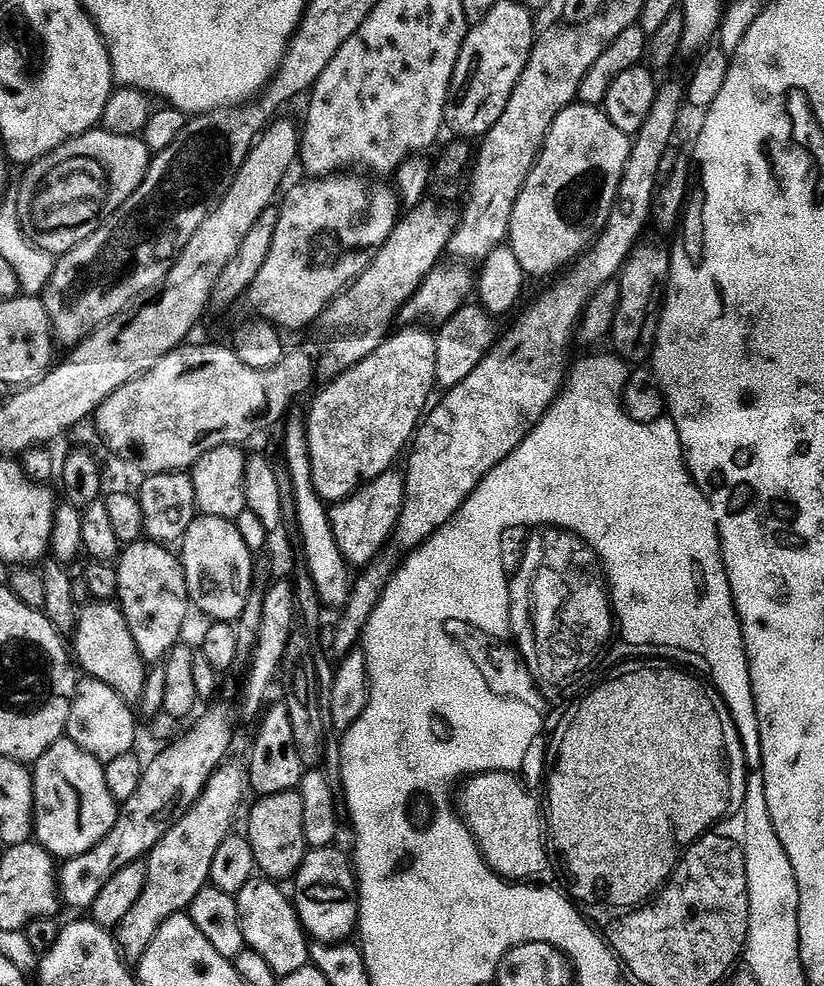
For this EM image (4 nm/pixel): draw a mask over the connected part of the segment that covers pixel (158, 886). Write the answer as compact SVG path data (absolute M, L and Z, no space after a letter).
M236 764L218 768L208 780L200 799L177 819L172 829L158 842L158 846L154 846L154 850L148 853L145 888L118 927L118 939L130 956L143 956L160 927L169 918L191 909L194 898L209 883L214 854L218 854L218 846L222 846L222 842L233 831L236 811L244 795L249 795L249 792L250 776L245 769L243 772Z

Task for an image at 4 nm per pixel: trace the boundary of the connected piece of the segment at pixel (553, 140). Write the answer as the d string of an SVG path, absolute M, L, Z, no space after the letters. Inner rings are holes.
M577 102L554 118L554 126L550 126L544 148L518 194L508 227L508 240L525 274L529 277L548 276L559 268L567 269L576 255L579 257L589 251L593 241L608 226L631 153L632 140L622 130L618 130L614 122L610 122L603 107Z

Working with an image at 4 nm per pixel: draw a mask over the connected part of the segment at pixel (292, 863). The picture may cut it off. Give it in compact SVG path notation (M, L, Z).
M299 791L261 796L255 802L257 804L248 812L246 835L254 850L259 875L273 882L291 881L310 850L306 842L306 826L302 826Z

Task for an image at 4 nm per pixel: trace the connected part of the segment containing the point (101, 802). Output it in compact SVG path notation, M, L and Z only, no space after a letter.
M67 738L54 742L31 769L36 799L35 839L53 858L86 854L116 824L118 802L110 794L104 764Z

